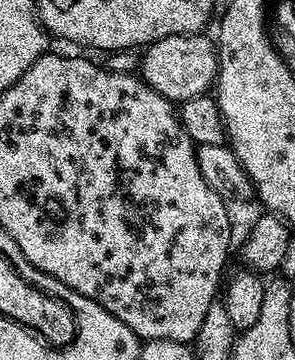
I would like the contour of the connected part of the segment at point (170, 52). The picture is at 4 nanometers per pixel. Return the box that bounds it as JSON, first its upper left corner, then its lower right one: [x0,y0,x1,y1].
[138,35,220,102]

